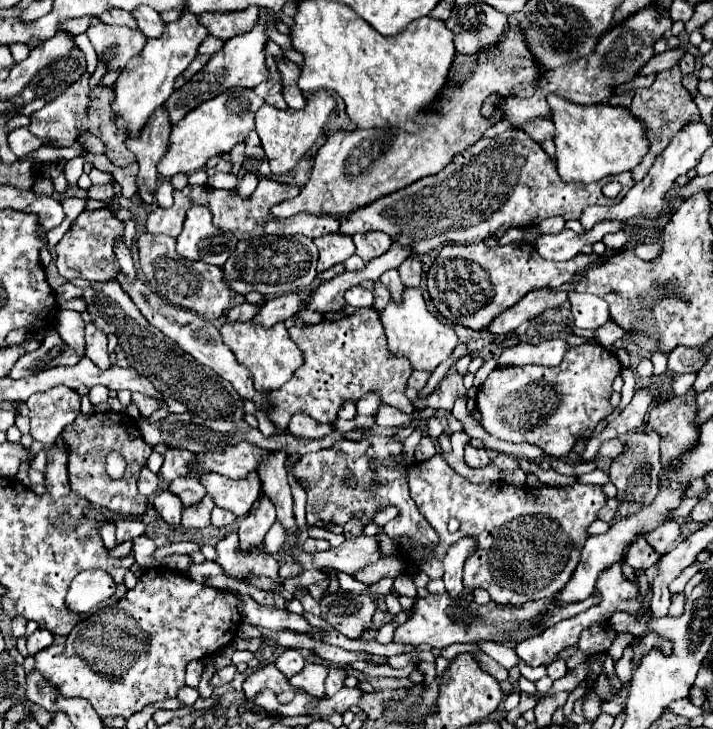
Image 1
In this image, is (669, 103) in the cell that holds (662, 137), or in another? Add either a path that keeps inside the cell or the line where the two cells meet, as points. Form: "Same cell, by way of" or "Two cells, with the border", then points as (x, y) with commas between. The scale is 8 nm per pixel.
Same cell, by way of (665, 120)

